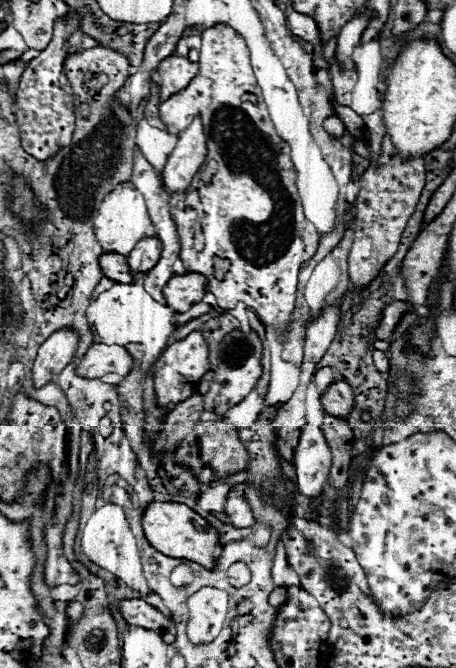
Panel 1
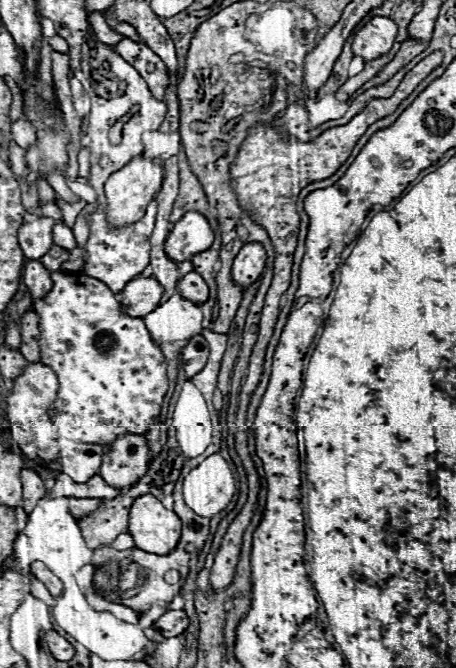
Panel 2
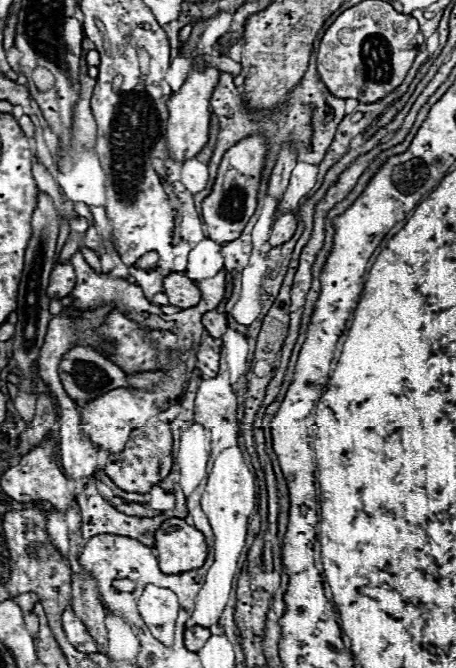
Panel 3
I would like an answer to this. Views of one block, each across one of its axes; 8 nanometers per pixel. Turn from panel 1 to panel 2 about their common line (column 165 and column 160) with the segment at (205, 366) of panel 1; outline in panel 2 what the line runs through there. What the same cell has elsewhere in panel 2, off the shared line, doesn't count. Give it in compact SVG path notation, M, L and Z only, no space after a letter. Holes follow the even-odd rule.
M50 272L50 278L52 290L40 300L34 300L32 310L40 318L40 362L50 366L58 378L58 394L50 404L50 414L58 414L50 416L52 426L60 436L90 444L112 444L124 434L144 436L148 426L158 420L168 390L162 350L152 342L142 318L122 314L116 294L104 282L82 272Z

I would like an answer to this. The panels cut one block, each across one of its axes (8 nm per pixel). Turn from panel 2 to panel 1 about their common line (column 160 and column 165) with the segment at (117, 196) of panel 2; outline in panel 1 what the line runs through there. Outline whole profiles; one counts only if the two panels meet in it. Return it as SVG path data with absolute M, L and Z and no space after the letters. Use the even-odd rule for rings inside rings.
M200 114L190 122L190 126L180 134L176 148L172 150L164 170L162 180L166 190L184 192L190 186L194 174L206 162L208 156L208 134L204 130Z

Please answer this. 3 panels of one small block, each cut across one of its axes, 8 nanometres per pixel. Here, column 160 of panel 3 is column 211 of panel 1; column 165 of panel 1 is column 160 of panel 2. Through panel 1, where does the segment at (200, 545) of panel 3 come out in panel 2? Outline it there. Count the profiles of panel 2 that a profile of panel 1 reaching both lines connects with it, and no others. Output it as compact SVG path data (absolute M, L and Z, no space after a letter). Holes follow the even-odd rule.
M142 494L134 500L130 508L130 520L128 520L128 534L134 538L136 548L150 552L150 554L168 554L170 550L176 548L176 542L180 540L180 518L164 508L160 500L152 494Z

